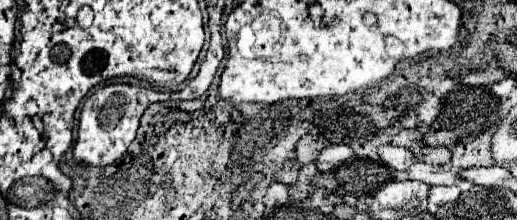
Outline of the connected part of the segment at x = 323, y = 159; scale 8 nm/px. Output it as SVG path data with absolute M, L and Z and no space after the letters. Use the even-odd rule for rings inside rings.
M328 145L320 155L318 155L318 167L320 171L332 171L346 163L350 157L354 157L354 149L348 145Z

